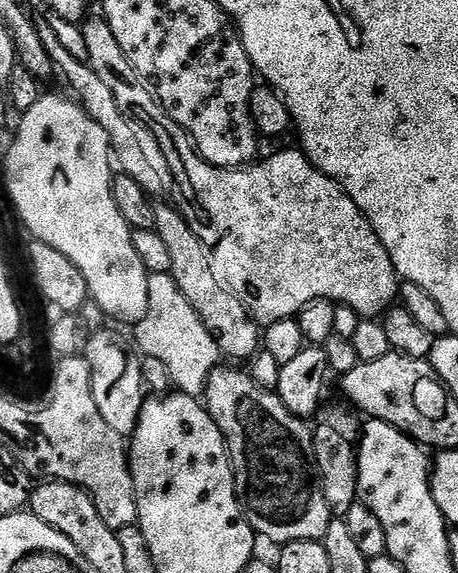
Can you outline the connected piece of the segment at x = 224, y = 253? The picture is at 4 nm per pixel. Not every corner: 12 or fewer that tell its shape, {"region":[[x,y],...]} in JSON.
{"region":[[109,22],[87,64],[151,131],[217,282],[268,326],[401,281],[363,211],[299,150],[213,166]]}

